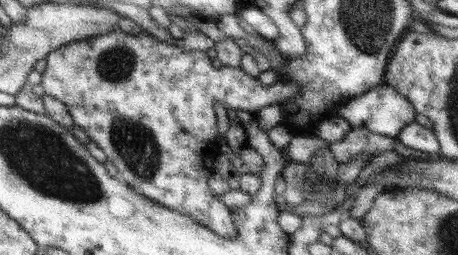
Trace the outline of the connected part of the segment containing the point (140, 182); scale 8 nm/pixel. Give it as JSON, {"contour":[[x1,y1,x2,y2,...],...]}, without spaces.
{"contour":[[116,29,50,52,46,56,47,66,42,72,41,86,45,94,66,104,73,123,102,148,108,161,119,170,119,176,138,194,191,216,198,224,220,236,235,237,238,231,232,209,208,185,209,176,215,173,214,162,222,154,214,108,216,104,223,104,226,109,254,113,269,104,298,96,300,87,282,81,264,86,240,67,215,68,211,62,206,51,184,52,176,44,154,39,148,31,142,30,140,36,132,36]]}

